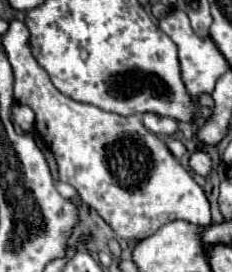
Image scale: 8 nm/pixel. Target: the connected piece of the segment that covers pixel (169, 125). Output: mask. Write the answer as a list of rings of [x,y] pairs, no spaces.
[[[144,113],[142,123],[156,135],[172,135],[178,129],[178,125],[172,117],[162,117],[156,113]]]

